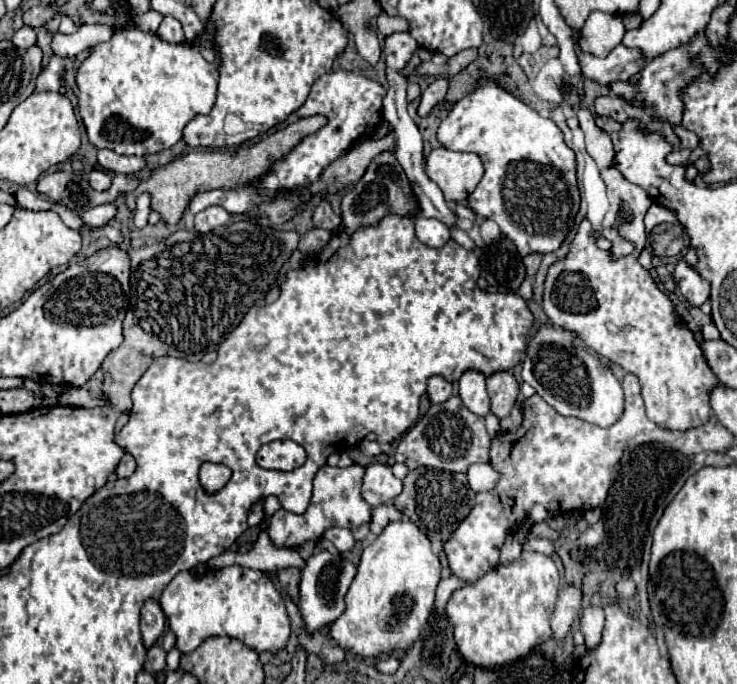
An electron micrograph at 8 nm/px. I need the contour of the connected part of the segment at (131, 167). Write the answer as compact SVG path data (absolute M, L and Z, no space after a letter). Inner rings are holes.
M99 149L97 161L103 169L115 171L115 173L135 173L145 167L143 157L127 157L127 155L117 155L115 151L109 149Z

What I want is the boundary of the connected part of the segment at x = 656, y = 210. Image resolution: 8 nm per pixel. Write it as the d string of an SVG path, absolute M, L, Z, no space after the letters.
M651 205L651 209L645 215L645 227L655 227L659 223L679 223L675 213L661 205Z

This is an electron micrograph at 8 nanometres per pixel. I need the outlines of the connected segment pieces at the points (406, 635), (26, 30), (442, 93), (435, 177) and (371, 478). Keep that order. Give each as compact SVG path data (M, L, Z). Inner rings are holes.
M413 521L389 523L383 529L383 533L369 547L365 547L361 561L359 561L357 575L345 595L347 609L329 627L331 639L337 645L347 647L361 657L379 657L393 649L407 649L419 637L423 625L429 619L439 579L441 579L441 565L439 565L439 557L433 555L433 551L431 551L429 537Z
M23 27L23 29L15 31L11 43L17 45L17 47L21 47L21 49L29 49L29 47L35 45L35 31L31 27Z
M435 79L423 93L421 93L421 101L419 101L419 107L417 107L417 113L419 117L429 117L429 113L441 103L445 101L447 97L447 91L449 91L449 79Z
M439 147L427 157L427 175L441 187L447 203L459 203L475 191L483 177L483 165L475 153L457 153Z
M371 463L367 467L365 479L363 479L363 499L377 507L381 503L393 503L393 499L401 493L403 481L397 479L389 465Z

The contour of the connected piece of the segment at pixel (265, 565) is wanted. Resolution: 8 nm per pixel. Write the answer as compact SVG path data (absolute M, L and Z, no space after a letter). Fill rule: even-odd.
M262 531L247 553L223 553L209 561L209 567L221 569L227 565L243 565L255 571L279 571L285 567L303 567L305 561L299 557L295 549L283 549L273 545L266 531Z

